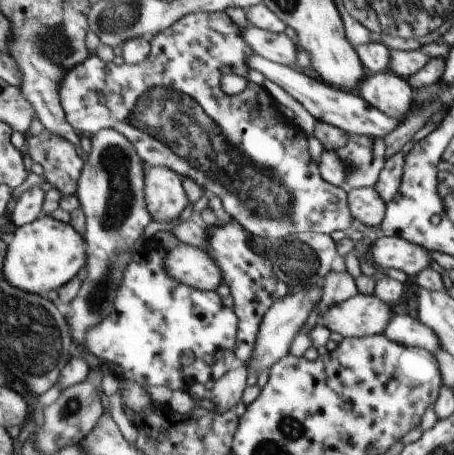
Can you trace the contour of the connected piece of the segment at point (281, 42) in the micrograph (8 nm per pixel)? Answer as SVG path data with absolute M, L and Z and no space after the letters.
M251 23L243 29L239 27L239 31L243 41L255 51L255 54L284 66L295 65L299 47L284 32L273 33Z

